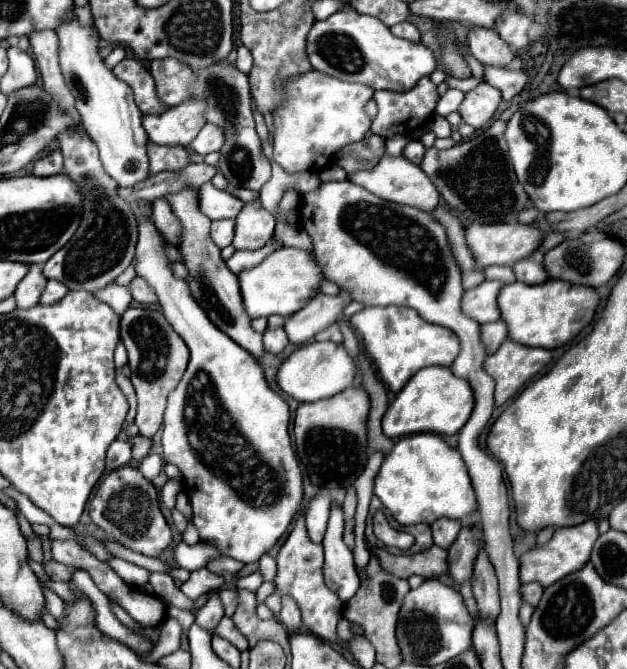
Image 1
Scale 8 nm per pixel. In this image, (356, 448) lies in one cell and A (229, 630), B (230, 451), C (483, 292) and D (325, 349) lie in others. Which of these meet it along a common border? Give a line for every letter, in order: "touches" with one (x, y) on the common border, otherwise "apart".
A: apart
B: touches (298, 459)
C: apart
D: touches (327, 397)

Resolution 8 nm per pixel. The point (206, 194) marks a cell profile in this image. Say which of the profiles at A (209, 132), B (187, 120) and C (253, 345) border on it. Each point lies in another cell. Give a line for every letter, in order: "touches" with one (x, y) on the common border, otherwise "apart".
A: apart
B: apart
C: touches (199, 207)

